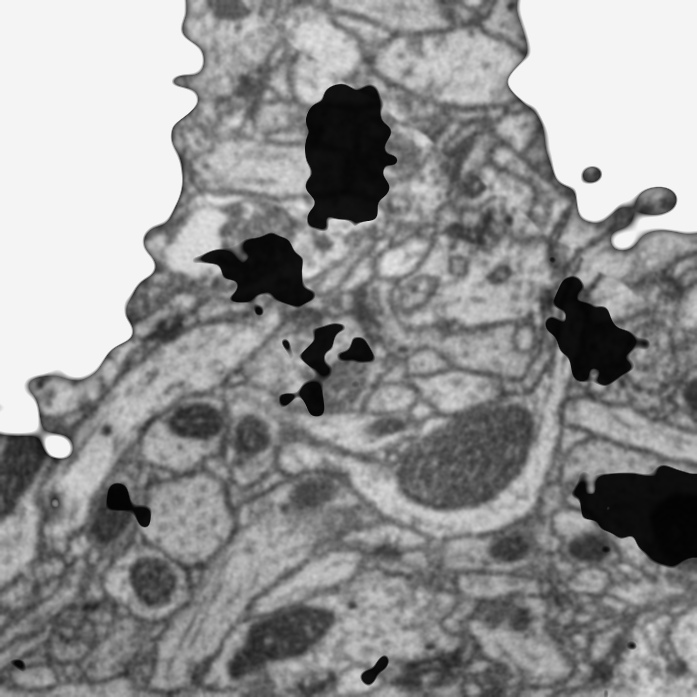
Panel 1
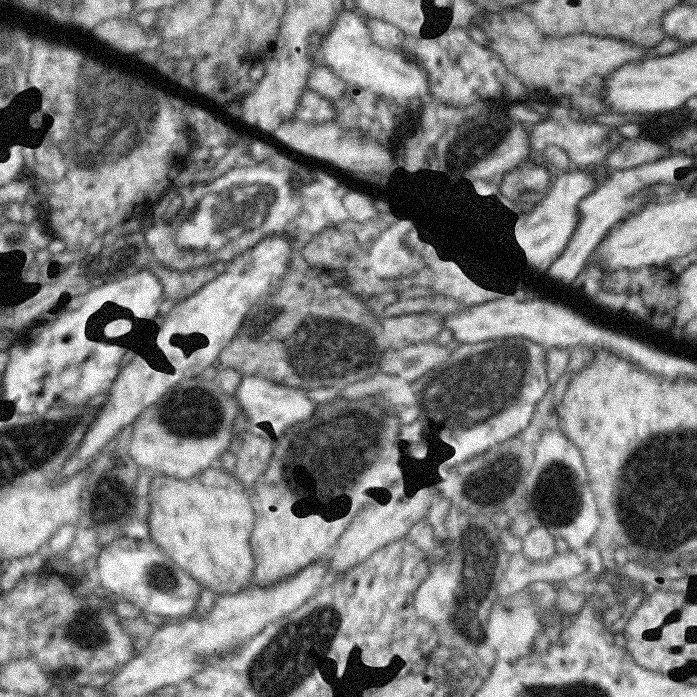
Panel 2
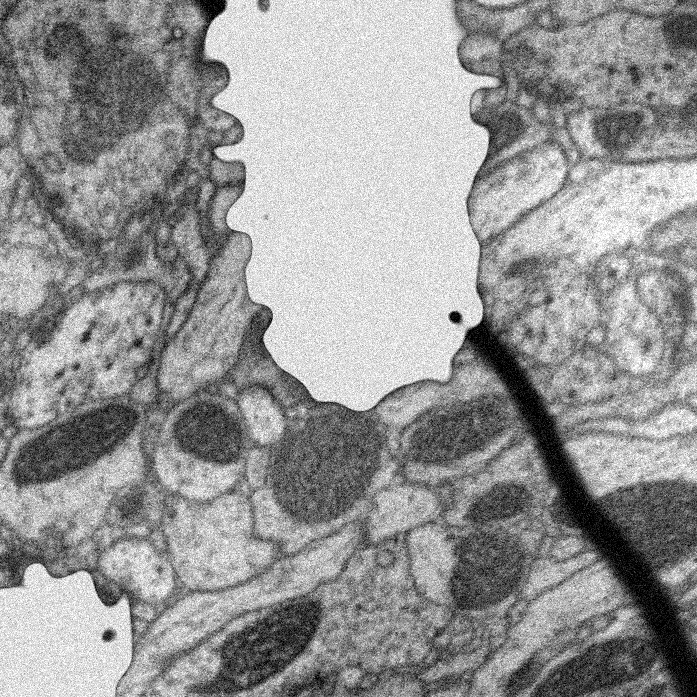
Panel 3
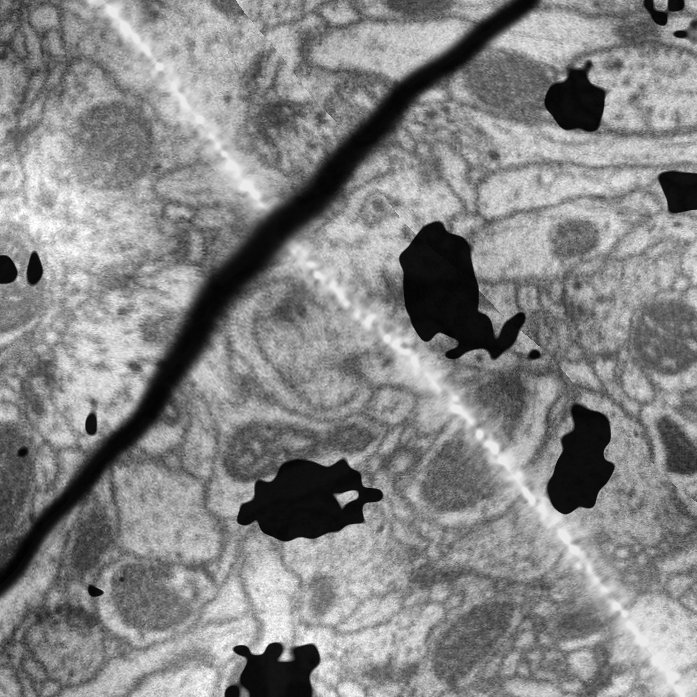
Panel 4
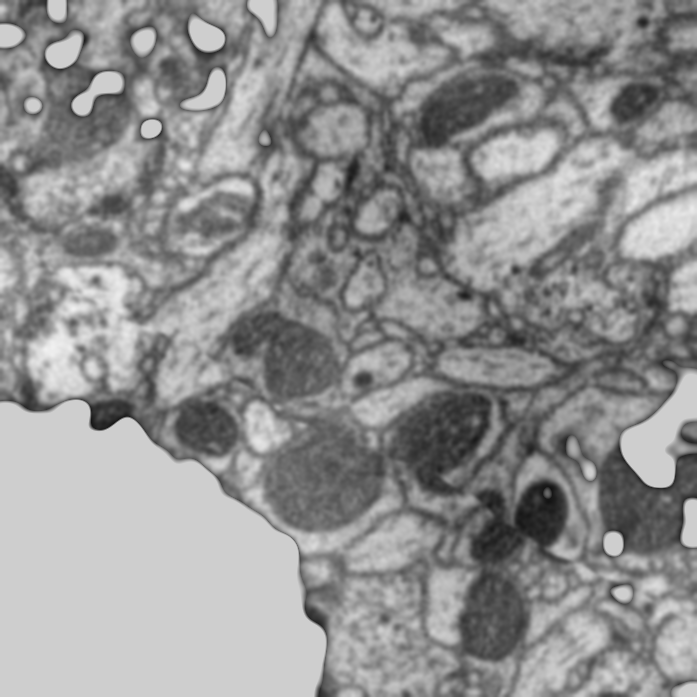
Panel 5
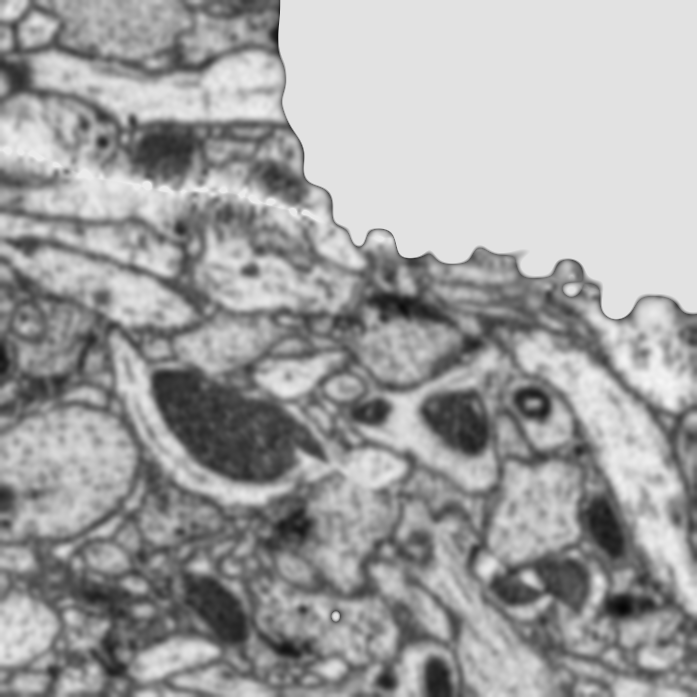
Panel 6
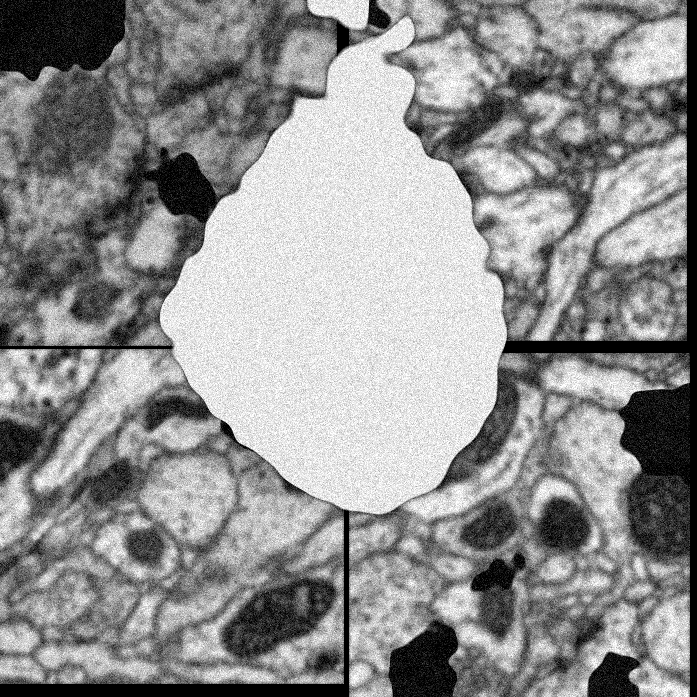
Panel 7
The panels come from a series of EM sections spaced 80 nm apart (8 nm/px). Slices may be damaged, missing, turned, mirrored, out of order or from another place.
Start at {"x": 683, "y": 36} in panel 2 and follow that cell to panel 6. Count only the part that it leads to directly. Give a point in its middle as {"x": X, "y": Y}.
{"x": 36, "y": 31}

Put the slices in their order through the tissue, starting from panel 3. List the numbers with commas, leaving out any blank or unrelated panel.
3, 5, 2, 7, 1, 6, 4

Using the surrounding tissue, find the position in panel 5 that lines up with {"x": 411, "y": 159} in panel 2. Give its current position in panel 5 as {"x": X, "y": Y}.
{"x": 388, "y": 131}

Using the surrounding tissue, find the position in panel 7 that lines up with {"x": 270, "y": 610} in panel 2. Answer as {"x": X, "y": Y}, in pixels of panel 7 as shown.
{"x": 244, "y": 574}

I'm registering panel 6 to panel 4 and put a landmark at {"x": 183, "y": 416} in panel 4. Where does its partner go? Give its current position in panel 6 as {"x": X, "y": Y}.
{"x": 520, "y": 401}

